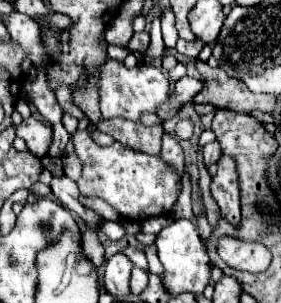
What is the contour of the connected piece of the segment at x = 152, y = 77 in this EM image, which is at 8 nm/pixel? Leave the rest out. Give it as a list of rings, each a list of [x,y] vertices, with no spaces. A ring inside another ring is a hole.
[[[107,58],[99,66],[97,76],[99,76],[99,106],[101,106],[103,118],[107,118],[107,120],[125,118],[131,122],[139,122],[141,114],[145,114],[145,112],[157,114],[159,104],[165,104],[171,96],[169,78],[153,64],[141,64],[141,66],[127,70],[121,60]]]

